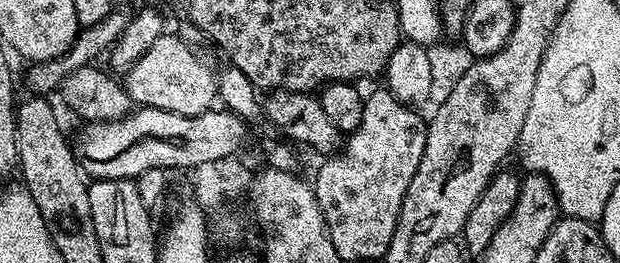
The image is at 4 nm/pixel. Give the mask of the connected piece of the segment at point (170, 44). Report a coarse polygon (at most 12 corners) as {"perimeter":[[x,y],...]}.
{"perimeter":[[177,33],[124,72],[134,104],[198,115],[218,72]]}

